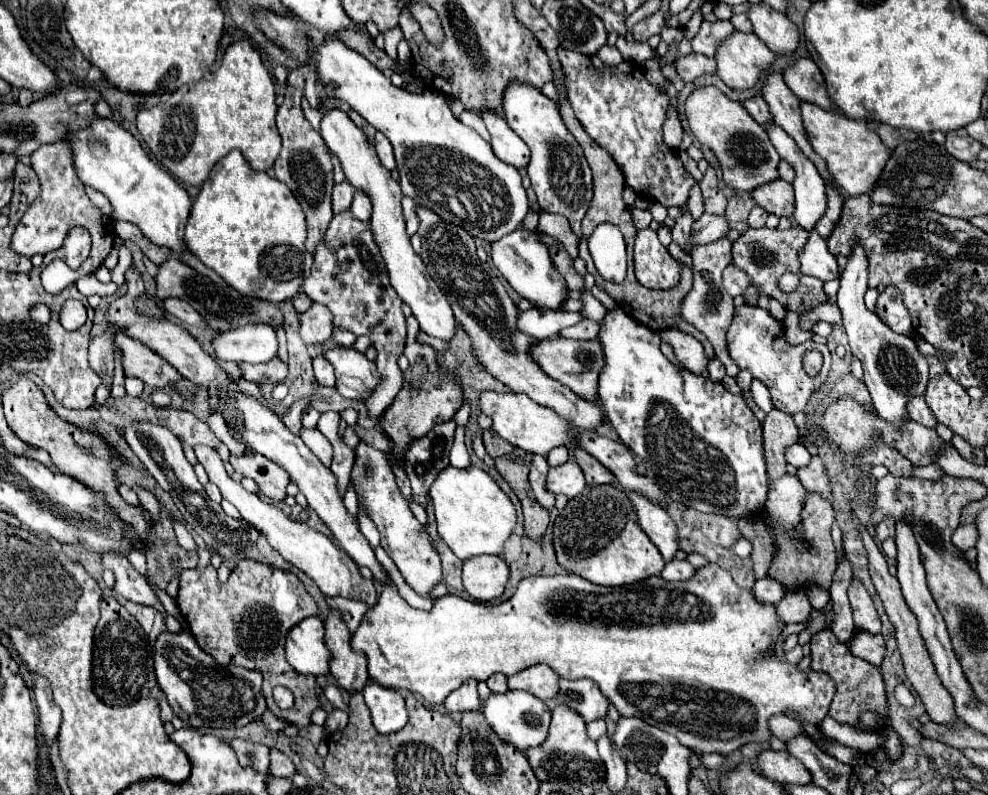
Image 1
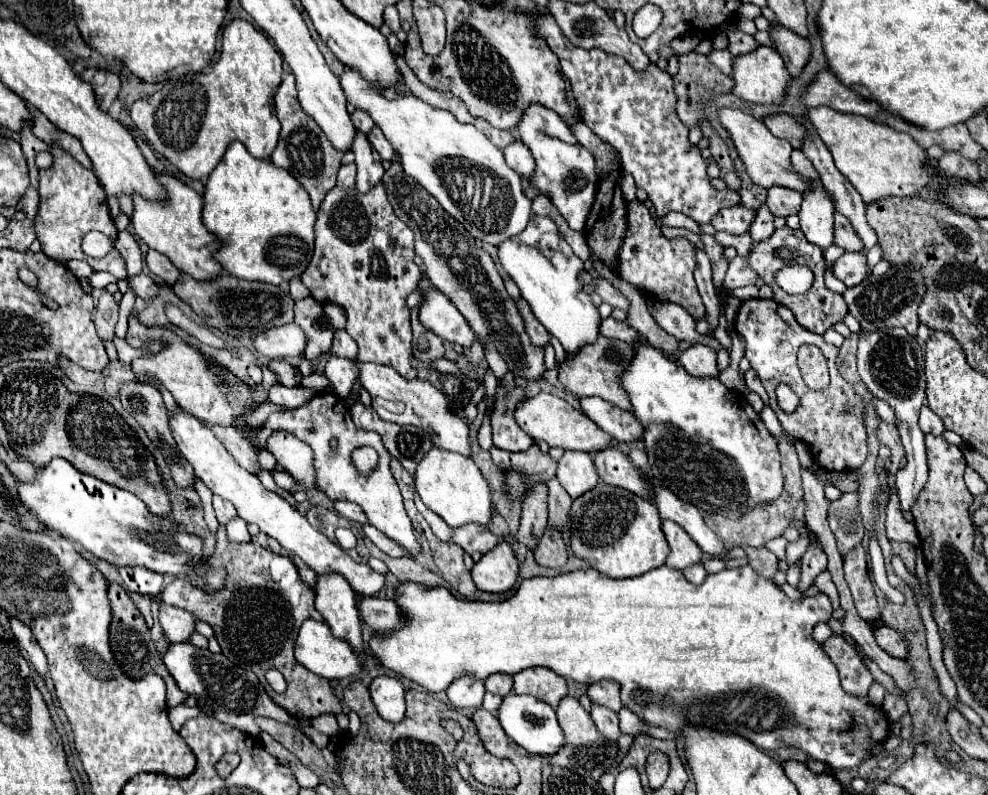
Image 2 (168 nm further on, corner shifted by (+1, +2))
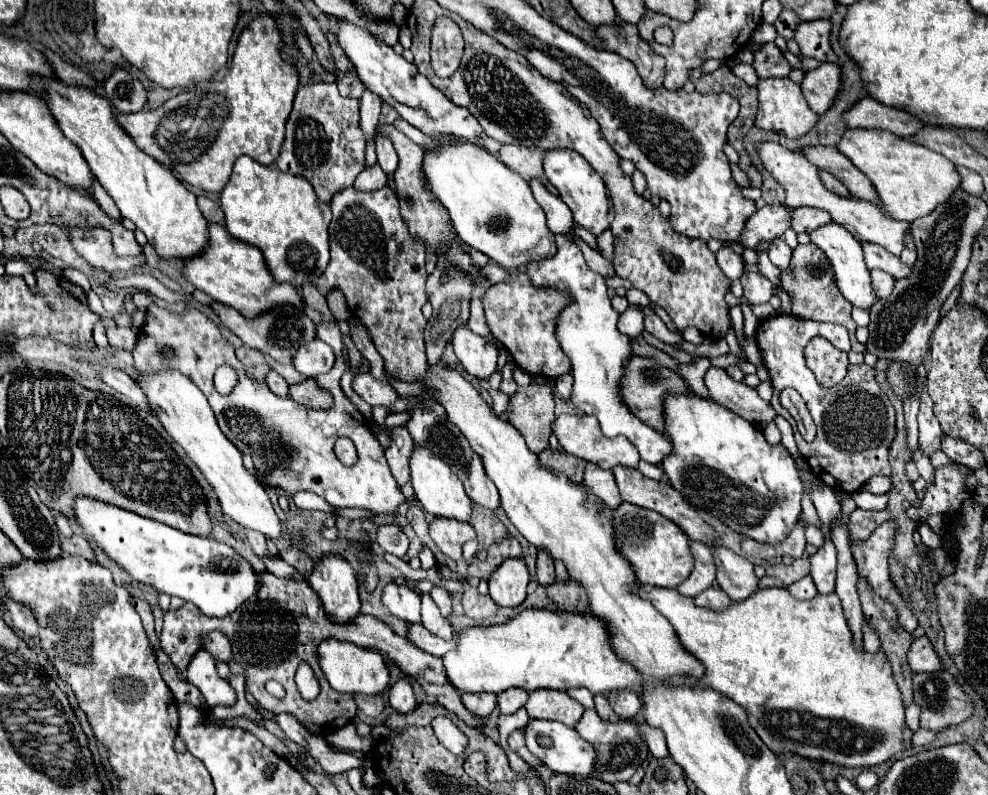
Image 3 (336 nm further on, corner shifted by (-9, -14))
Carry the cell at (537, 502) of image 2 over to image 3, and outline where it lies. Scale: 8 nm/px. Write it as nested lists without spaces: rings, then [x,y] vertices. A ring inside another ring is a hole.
[[[538,550],[538,558],[536,558],[536,578],[542,586],[548,586],[554,582],[554,560],[548,552]]]

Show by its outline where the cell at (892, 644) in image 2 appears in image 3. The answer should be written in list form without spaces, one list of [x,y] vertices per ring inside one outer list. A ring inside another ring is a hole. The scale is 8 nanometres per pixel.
[[[926,636],[916,638],[908,650],[906,662],[914,674],[918,672],[936,672],[940,670],[940,660]]]

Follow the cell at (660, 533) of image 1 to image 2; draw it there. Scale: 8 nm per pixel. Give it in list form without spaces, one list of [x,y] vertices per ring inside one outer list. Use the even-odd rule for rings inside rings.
[[[664,520],[662,522],[662,530],[664,530],[666,540],[670,544],[670,556],[666,560],[668,568],[684,570],[690,564],[700,564],[702,550],[694,544],[694,540],[688,536],[686,530],[682,530],[672,520]]]

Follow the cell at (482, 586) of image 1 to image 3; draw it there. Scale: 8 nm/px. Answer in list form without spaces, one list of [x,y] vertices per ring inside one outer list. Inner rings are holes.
[[[520,558],[504,560],[488,580],[488,594],[498,606],[518,606],[526,598],[528,568]]]

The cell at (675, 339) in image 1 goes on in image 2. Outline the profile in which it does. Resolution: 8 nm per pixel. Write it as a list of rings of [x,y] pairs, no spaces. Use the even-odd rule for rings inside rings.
[[[696,344],[682,352],[678,362],[686,368],[690,376],[696,378],[718,378],[718,366],[716,366],[716,352],[704,344]]]

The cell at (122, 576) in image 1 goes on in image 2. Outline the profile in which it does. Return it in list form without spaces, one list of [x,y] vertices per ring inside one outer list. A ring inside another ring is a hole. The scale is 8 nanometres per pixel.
[[[164,602],[160,604],[160,624],[170,642],[186,642],[192,636],[192,632],[196,632],[194,614],[180,608],[166,606]]]

